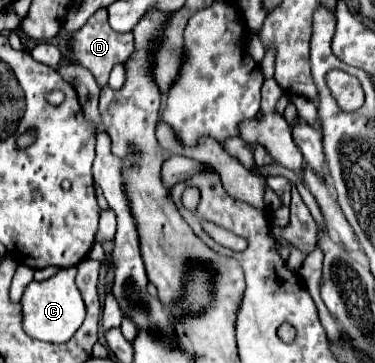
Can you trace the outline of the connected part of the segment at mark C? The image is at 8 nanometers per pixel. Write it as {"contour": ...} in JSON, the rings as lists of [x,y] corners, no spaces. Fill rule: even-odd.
{"contour":[[[59,269],[57,275],[45,279],[45,281],[31,281],[25,287],[25,293],[21,297],[21,309],[23,309],[23,329],[39,339],[49,343],[67,343],[75,331],[81,327],[85,319],[85,303],[79,295],[77,283],[75,283],[77,269]]]}

